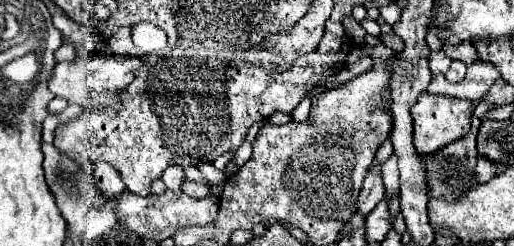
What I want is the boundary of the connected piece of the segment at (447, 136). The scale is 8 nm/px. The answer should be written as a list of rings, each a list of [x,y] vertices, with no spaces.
[[[423,92],[421,98],[417,98],[417,104],[411,108],[413,130],[415,130],[413,144],[415,144],[417,152],[429,154],[429,152],[435,152],[437,148],[465,136],[471,128],[471,116],[473,116],[477,102],[479,100],[461,100],[461,98],[453,98],[453,96]]]

